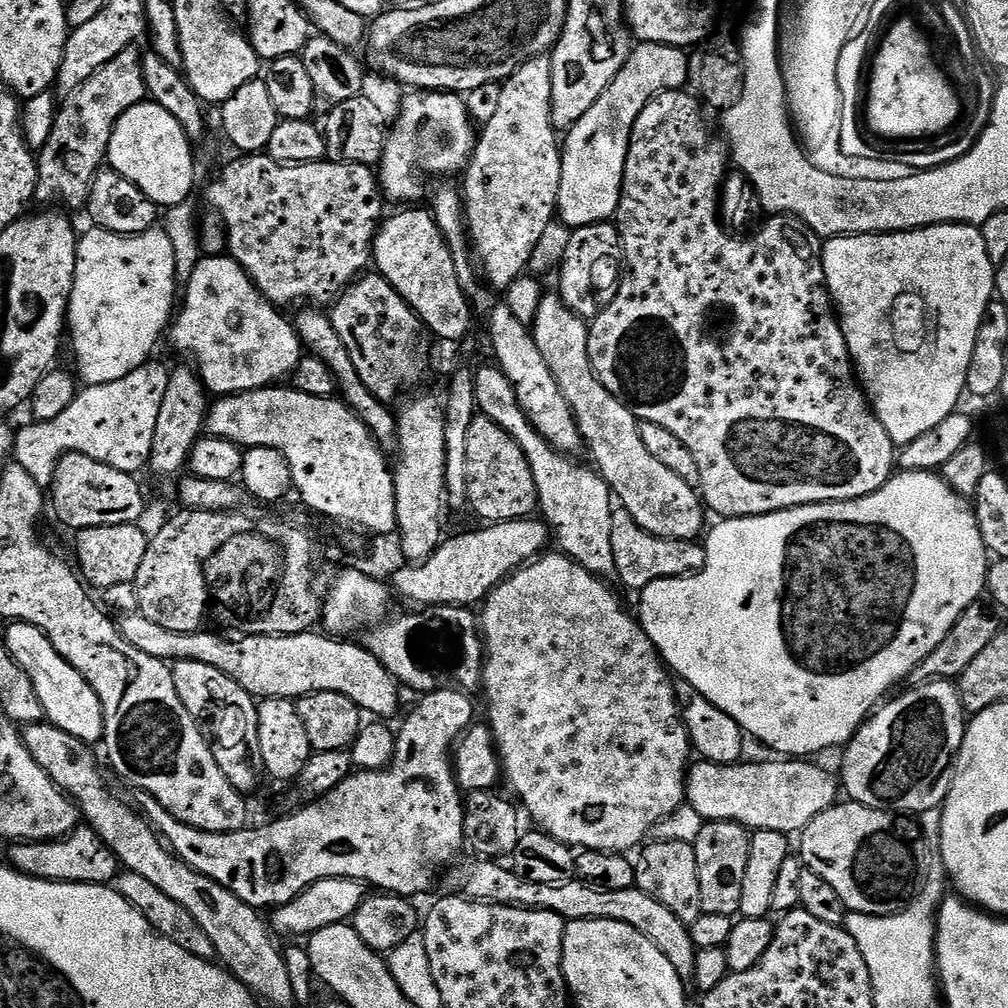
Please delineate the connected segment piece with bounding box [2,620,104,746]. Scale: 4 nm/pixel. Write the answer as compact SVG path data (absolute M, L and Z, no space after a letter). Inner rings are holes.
M18 620L5 628L8 629L4 632L2 646L10 654L10 658L14 658L14 662L18 662L22 670L26 670L26 678L34 682L34 690L42 702L47 723L66 730L66 734L78 738L84 744L99 745L104 739L104 711L98 694L94 694L86 678L82 678L82 674L78 674L78 670L74 670L74 666L66 662L66 658L58 654L58 650L54 650L50 638L46 638L46 634L38 630L38 626L30 626Z

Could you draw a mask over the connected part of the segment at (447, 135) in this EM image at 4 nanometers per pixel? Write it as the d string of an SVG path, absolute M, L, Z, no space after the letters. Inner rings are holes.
M412 90L407 94L400 104L400 117L393 128L391 125L384 142L378 183L389 201L420 202L424 196L424 176L463 173L472 157L478 132L468 115L463 95L439 90Z

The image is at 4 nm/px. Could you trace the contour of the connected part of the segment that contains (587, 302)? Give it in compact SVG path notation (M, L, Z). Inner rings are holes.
M605 222L591 224L575 229L570 238L570 246L566 246L564 261L558 269L560 288L558 295L566 302L574 314L578 314L585 322L595 320L596 315L616 296L616 287L620 285L622 275L622 253L620 251L620 231L615 223Z

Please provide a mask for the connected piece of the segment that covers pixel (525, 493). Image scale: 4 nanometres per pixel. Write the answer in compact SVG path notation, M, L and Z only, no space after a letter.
M479 414L470 422L470 434L466 434L466 494L468 508L489 525L531 517L538 508L534 474L530 474L522 446L502 426Z

